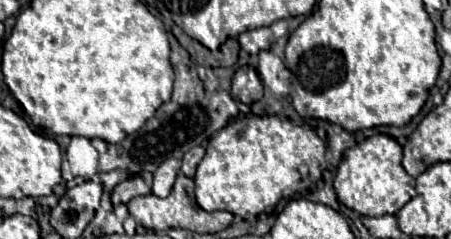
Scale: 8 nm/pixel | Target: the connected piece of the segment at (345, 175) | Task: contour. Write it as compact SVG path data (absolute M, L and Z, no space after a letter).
M375 134L361 144L345 150L335 176L337 198L351 210L363 216L385 216L397 214L417 192L415 178L409 176L401 166L403 150L395 138L387 134Z

